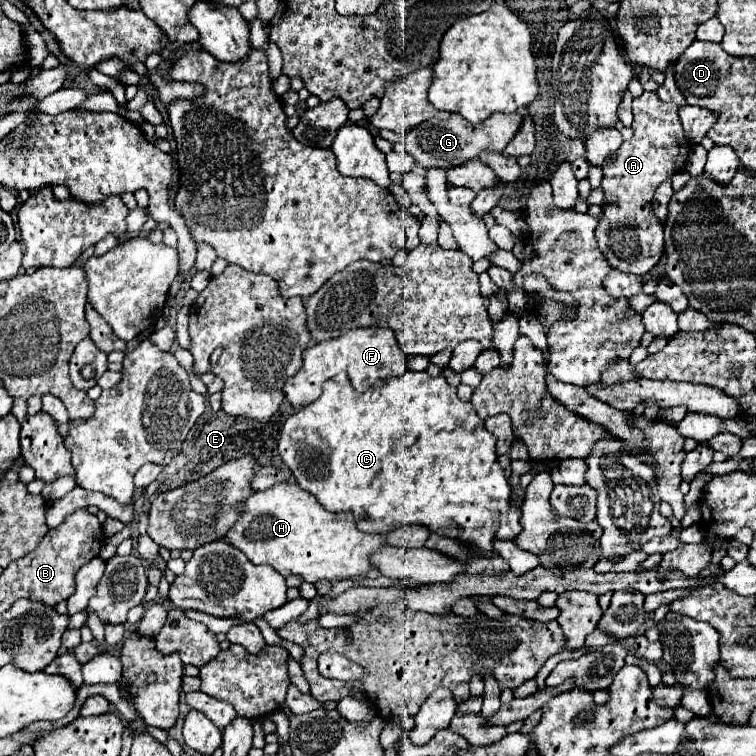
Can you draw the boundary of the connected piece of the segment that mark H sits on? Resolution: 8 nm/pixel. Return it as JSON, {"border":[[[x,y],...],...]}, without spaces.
{"border":[[[275,484],[269,490],[255,492],[245,500],[245,512],[237,520],[237,524],[227,532],[227,540],[237,546],[253,564],[267,564],[275,568],[279,574],[299,574],[305,582],[317,580],[343,580],[343,578],[363,578],[369,570],[375,570],[371,562],[371,554],[387,546],[385,534],[367,534],[357,530],[353,512],[329,512],[319,500],[299,488],[297,484]]]}

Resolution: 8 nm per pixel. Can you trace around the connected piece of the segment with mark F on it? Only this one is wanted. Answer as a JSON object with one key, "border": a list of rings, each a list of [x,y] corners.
{"border":[[[355,328],[329,342],[317,342],[303,354],[303,366],[285,382],[285,396],[293,406],[305,406],[319,398],[321,384],[339,372],[347,372],[355,380],[355,390],[365,392],[375,380],[401,376],[407,370],[407,356],[401,352],[395,332],[389,328]]]}

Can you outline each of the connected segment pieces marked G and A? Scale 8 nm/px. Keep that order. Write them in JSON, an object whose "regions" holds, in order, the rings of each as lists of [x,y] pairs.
{"regions":[[[[497,112],[479,124],[471,124],[461,114],[451,114],[447,120],[433,118],[433,120],[421,122],[419,126],[415,126],[407,134],[403,134],[405,152],[409,152],[421,166],[451,168],[457,164],[465,164],[465,162],[477,158],[479,152],[485,148],[495,150],[495,152],[503,152],[505,144],[519,130],[521,116],[523,116],[523,112],[515,112],[515,114],[499,114]]],[[[643,92],[639,98],[633,98],[633,138],[623,142],[621,148],[603,162],[601,170],[603,170],[603,180],[601,180],[601,190],[607,198],[605,204],[601,204],[603,214],[599,218],[597,224],[597,244],[599,250],[605,254],[605,258],[609,260],[611,268],[617,268],[621,272],[631,272],[631,274],[647,274],[663,256],[663,222],[655,216],[653,212],[653,192],[657,188],[657,184],[661,184],[663,180],[667,180],[669,176],[673,176],[673,172],[683,170],[687,156],[689,156],[689,142],[683,134],[681,128],[681,120],[679,120],[679,108],[675,104],[663,102],[659,100],[657,92]]]]}

